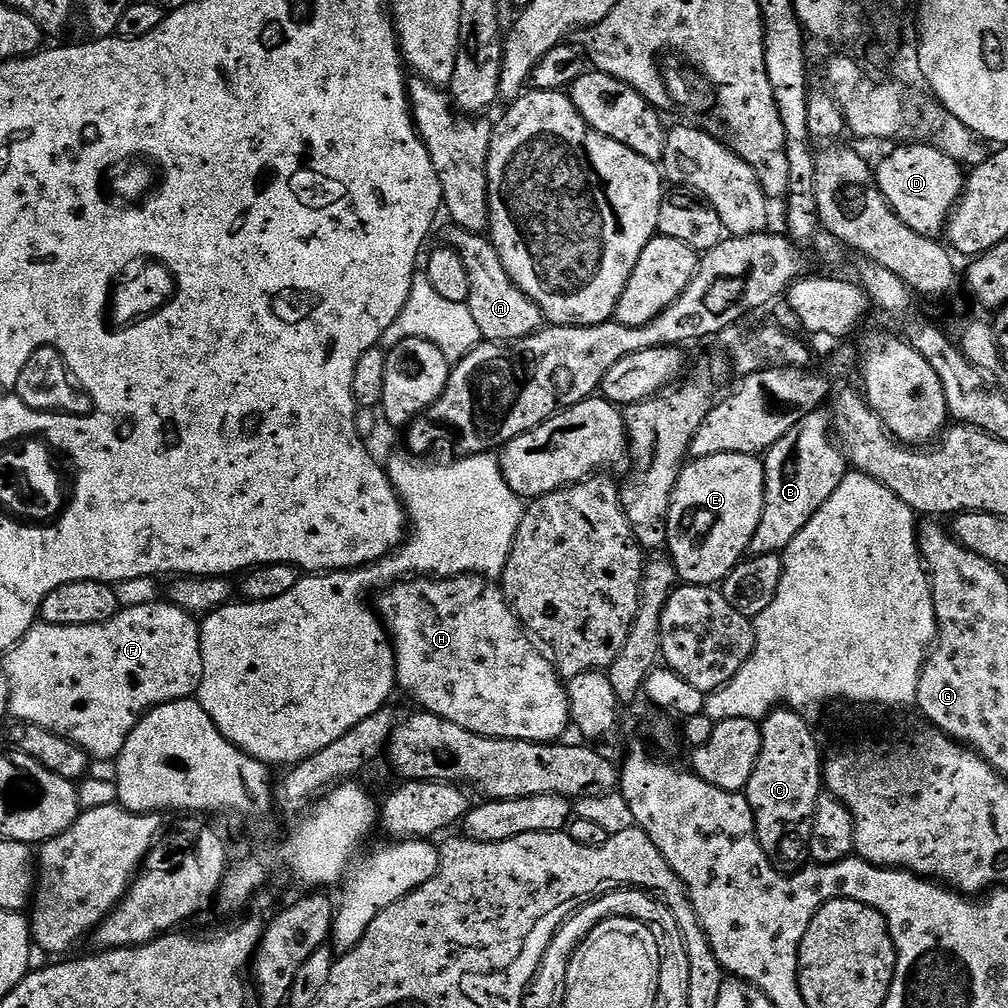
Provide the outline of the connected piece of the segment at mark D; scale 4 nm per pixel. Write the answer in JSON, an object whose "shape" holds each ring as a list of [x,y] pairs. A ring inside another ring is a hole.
{"shape":[[[916,144],[913,148],[893,147],[896,149],[880,165],[875,165],[874,175],[877,190],[884,195],[894,214],[898,214],[910,230],[936,238],[945,231],[952,209],[960,201],[966,176],[961,165],[941,152],[939,147],[929,144]]]}

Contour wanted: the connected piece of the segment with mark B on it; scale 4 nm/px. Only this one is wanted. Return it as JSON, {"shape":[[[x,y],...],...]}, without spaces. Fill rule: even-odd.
{"shape":[[[824,410],[796,421],[794,427],[763,453],[764,509],[748,552],[753,556],[783,554],[794,538],[838,490],[846,474],[846,456],[834,439],[834,424]]]}

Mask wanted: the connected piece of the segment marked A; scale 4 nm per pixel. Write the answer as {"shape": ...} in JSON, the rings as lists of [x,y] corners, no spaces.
{"shape":[[[448,226],[443,243],[453,248],[458,258],[462,258],[466,274],[470,274],[470,298],[467,305],[485,341],[511,342],[540,331],[545,323],[544,315],[540,313],[538,305],[514,283],[510,274],[506,274],[506,266],[502,266],[502,258],[498,258],[498,250],[487,235]]]}

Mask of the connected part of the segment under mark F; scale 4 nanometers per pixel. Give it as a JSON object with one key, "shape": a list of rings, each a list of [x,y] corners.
{"shape":[[[157,602],[148,605],[134,605],[133,608],[121,607],[120,613],[110,622],[102,622],[94,626],[54,626],[37,622],[21,638],[19,644],[3,657],[2,671],[8,679],[8,711],[17,721],[34,726],[42,726],[70,742],[74,742],[89,757],[100,760],[115,761],[120,751],[126,746],[126,738],[136,728],[136,723],[144,717],[145,712],[151,712],[159,704],[168,704],[172,700],[189,699],[199,689],[202,678],[202,650],[200,649],[200,624],[197,617],[189,612],[183,612],[177,604],[171,602]]]}

